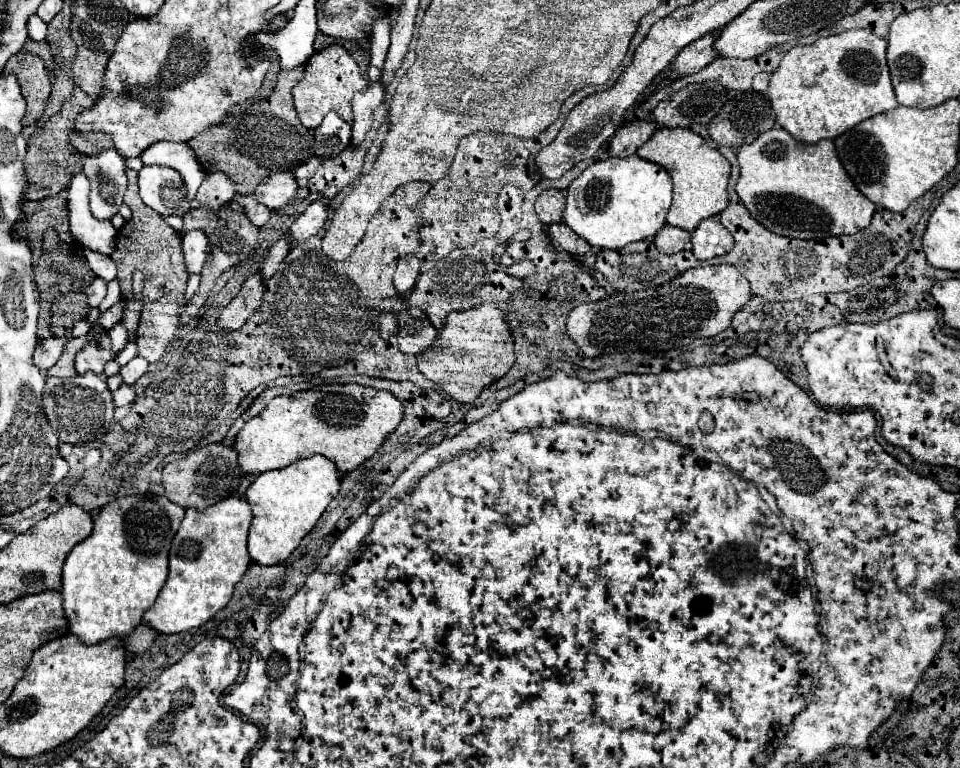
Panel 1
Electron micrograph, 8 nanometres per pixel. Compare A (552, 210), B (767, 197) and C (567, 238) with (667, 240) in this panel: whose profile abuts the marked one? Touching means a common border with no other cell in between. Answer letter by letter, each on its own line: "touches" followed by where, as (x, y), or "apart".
A: apart
B: apart
C: apart

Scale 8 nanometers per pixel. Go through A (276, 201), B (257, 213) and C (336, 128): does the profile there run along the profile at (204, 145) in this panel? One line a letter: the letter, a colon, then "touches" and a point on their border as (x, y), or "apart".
A: touches (268, 176)
B: touches (245, 194)
C: touches (314, 141)

